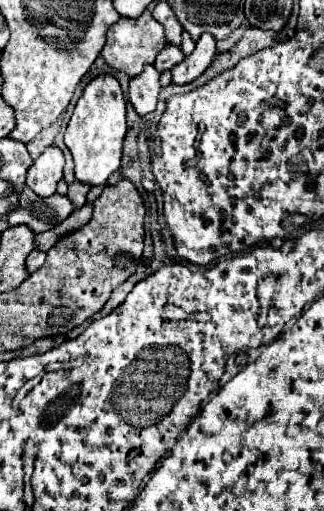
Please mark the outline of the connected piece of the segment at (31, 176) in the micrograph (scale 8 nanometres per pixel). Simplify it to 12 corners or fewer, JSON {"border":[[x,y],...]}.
{"border":[[47,147],[27,171],[27,187],[49,197],[63,177],[65,157]]}

